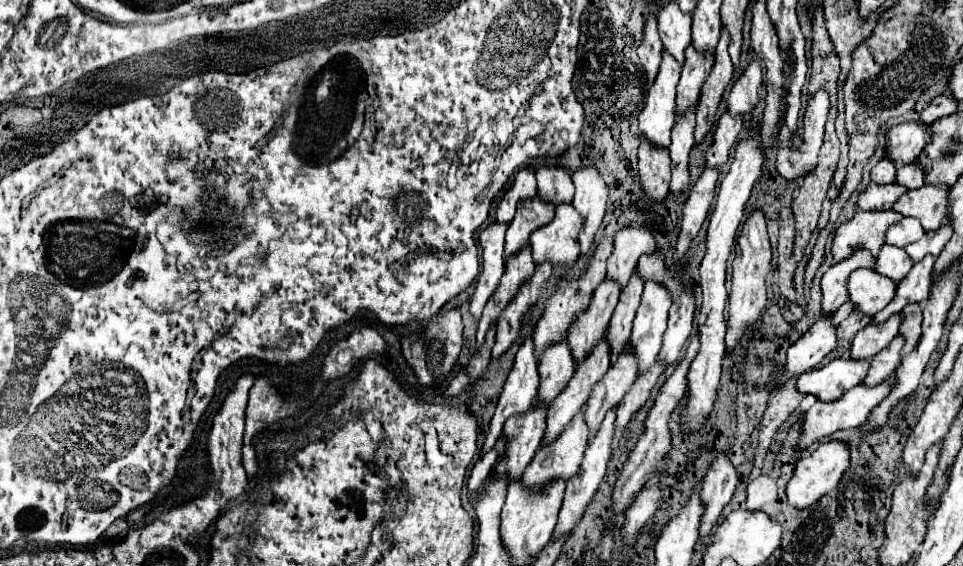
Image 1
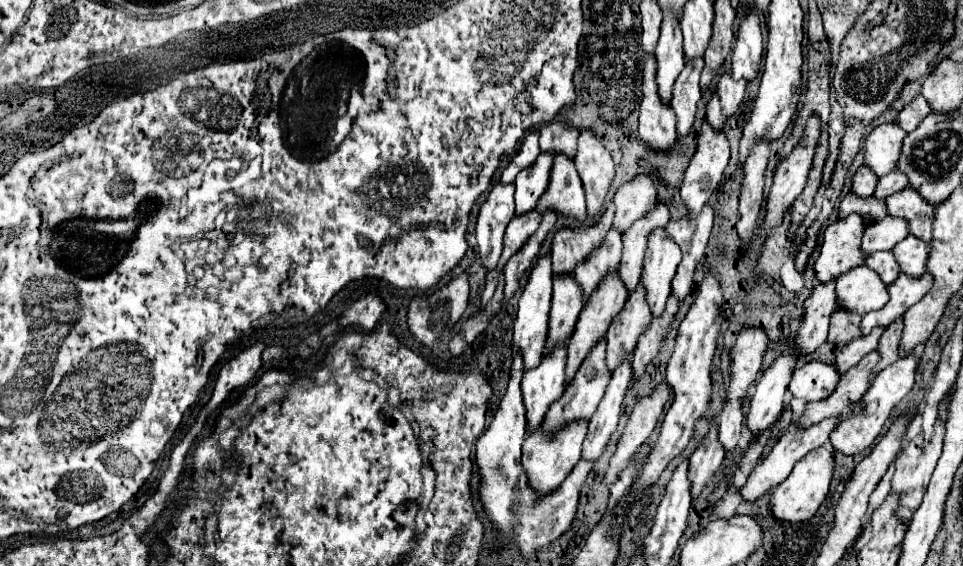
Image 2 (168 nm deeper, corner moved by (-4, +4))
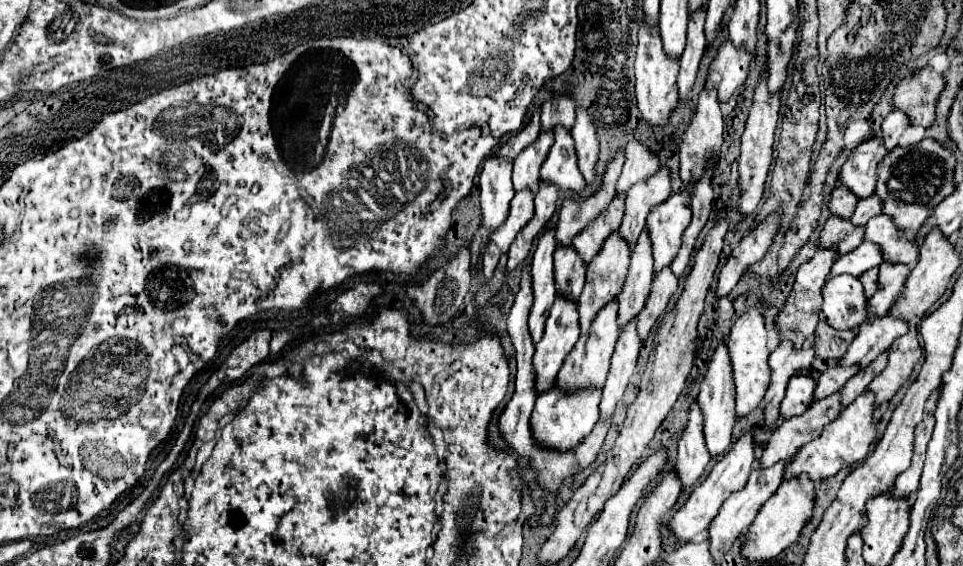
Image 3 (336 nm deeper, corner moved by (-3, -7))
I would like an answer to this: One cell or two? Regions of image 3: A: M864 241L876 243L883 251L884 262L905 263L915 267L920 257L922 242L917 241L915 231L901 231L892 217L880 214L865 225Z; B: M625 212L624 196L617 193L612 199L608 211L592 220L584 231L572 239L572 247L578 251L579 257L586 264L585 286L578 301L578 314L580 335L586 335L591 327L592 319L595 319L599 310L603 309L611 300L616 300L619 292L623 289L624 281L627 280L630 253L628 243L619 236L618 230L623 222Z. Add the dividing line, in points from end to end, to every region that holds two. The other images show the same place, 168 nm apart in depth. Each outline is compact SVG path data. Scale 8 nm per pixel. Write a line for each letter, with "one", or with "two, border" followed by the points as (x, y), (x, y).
A: one
B: two, border (617, 231), (615, 230), (604, 241), (588, 265)

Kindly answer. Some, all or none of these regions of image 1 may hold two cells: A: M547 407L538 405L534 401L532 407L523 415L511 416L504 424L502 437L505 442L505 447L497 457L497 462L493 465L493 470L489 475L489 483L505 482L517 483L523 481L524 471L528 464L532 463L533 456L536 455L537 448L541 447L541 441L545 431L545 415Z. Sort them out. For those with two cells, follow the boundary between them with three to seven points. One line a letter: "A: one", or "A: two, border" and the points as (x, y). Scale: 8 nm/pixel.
A: one

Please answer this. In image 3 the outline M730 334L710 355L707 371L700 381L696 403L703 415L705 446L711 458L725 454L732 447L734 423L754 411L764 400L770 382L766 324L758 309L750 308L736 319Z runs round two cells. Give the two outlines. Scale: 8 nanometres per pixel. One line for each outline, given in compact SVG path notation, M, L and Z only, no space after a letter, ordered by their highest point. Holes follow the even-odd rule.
M750 308L744 315L736 319L730 334L725 338L729 360L732 367L732 380L735 390L735 421L739 421L754 411L764 400L770 382L768 360L770 352L767 347L766 324L758 309Z
M721 342L714 350L714 354L707 359L708 368L700 381L700 388L696 403L703 415L703 435L705 446L711 458L725 454L732 447L731 431L735 421L735 390L732 380L732 367L729 360L727 346Z

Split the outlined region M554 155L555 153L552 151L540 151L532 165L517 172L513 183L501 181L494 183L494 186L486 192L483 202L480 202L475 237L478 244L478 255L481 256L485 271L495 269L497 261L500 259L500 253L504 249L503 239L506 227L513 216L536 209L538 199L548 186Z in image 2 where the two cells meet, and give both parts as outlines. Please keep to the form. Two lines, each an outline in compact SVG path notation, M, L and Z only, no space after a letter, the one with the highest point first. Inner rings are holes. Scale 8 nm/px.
M540 151L532 165L517 172L513 180L515 214L536 209L538 199L548 186L554 155L552 151Z
M496 182L480 202L475 225L478 255L485 271L495 269L500 253L504 249L503 239L506 227L515 216L513 183Z

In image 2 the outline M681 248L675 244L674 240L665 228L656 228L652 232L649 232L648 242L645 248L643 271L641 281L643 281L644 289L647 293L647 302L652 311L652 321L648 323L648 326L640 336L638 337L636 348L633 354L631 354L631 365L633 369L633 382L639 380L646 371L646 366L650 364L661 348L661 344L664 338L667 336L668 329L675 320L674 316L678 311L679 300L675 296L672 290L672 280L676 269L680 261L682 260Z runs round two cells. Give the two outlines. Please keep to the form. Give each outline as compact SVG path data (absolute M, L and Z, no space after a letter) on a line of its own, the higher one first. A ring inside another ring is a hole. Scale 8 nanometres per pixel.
M656 228L649 232L645 248L641 281L647 293L647 302L652 317L661 316L672 290L672 280L680 261L681 248L665 228Z
M670 293L666 301L664 312L661 316L652 317L652 321L638 337L636 348L631 354L631 365L633 369L633 382L639 380L646 371L646 366L650 364L661 348L664 338L667 336L668 329L675 320L674 316L678 311L678 297L675 293Z

